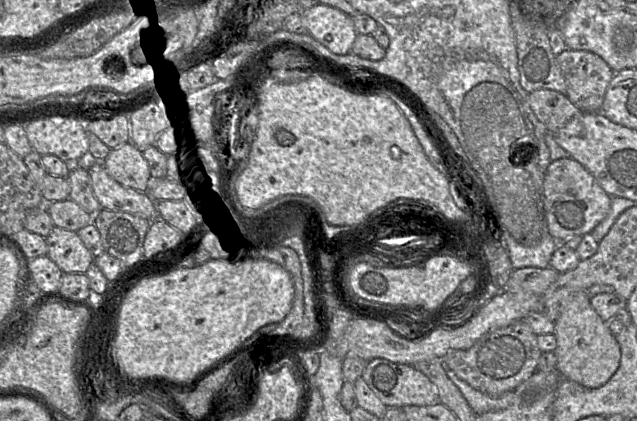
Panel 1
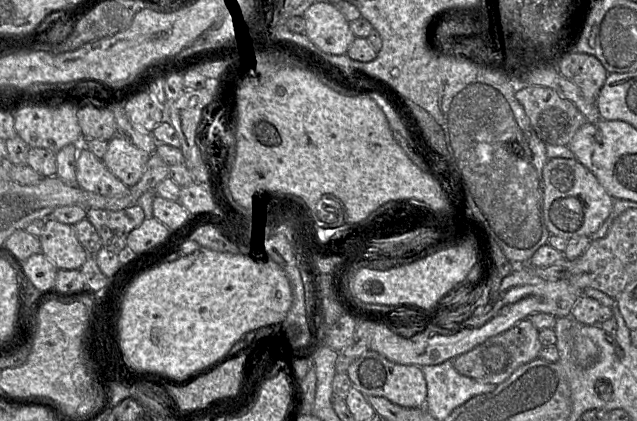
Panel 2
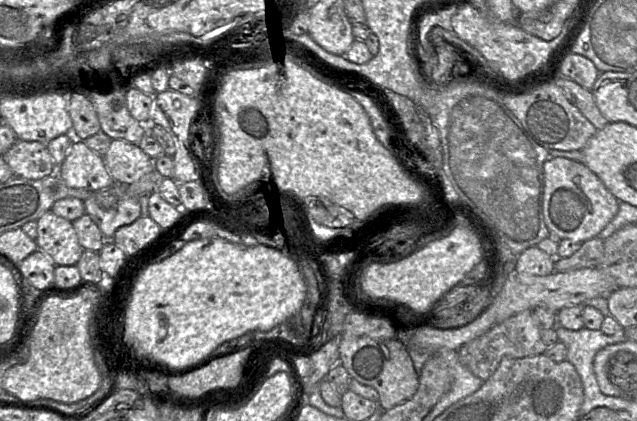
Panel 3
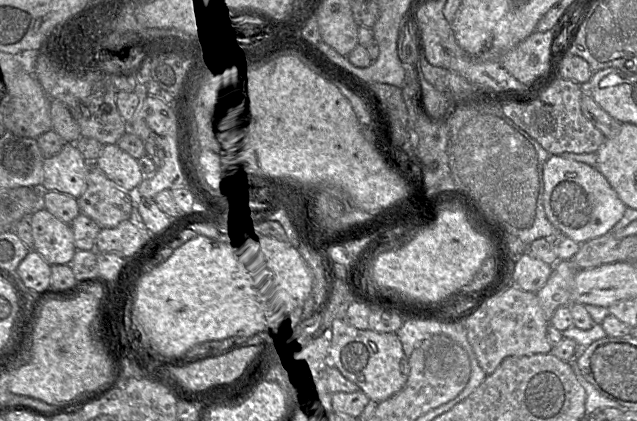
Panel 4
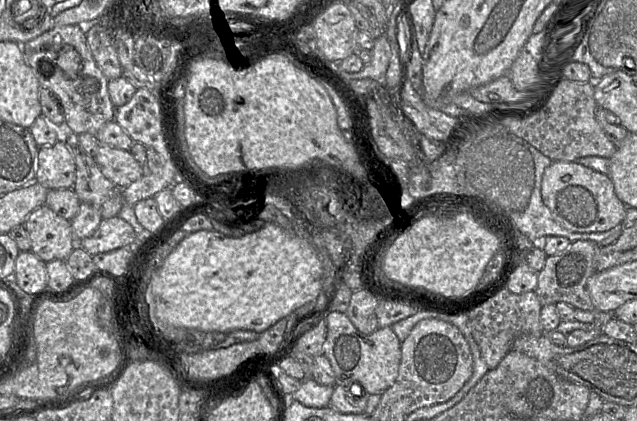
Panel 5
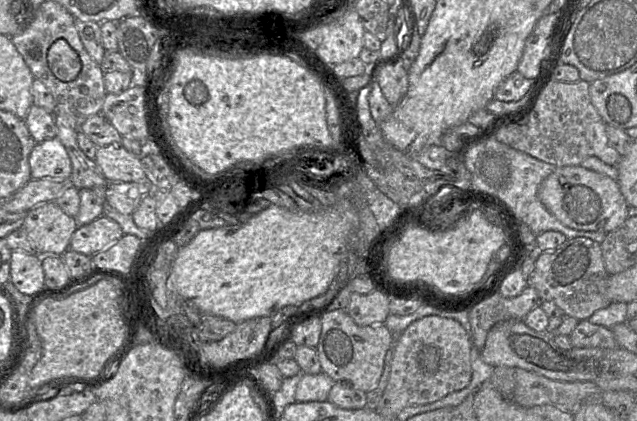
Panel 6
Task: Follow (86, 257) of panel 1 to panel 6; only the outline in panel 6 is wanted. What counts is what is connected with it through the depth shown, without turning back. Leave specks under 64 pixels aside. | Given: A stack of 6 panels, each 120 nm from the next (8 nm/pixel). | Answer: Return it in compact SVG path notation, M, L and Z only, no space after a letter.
M56 202L37 205L23 220L23 229L38 255L63 255L77 227L76 218L68 216Z

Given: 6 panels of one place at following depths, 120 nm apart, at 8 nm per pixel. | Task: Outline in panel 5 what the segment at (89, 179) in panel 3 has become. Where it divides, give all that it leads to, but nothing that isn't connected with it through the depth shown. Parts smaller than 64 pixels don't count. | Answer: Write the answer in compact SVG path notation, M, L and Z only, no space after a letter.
M61 132L61 139L55 144L38 149L36 181L48 190L56 190L72 189L75 179L75 160Z

